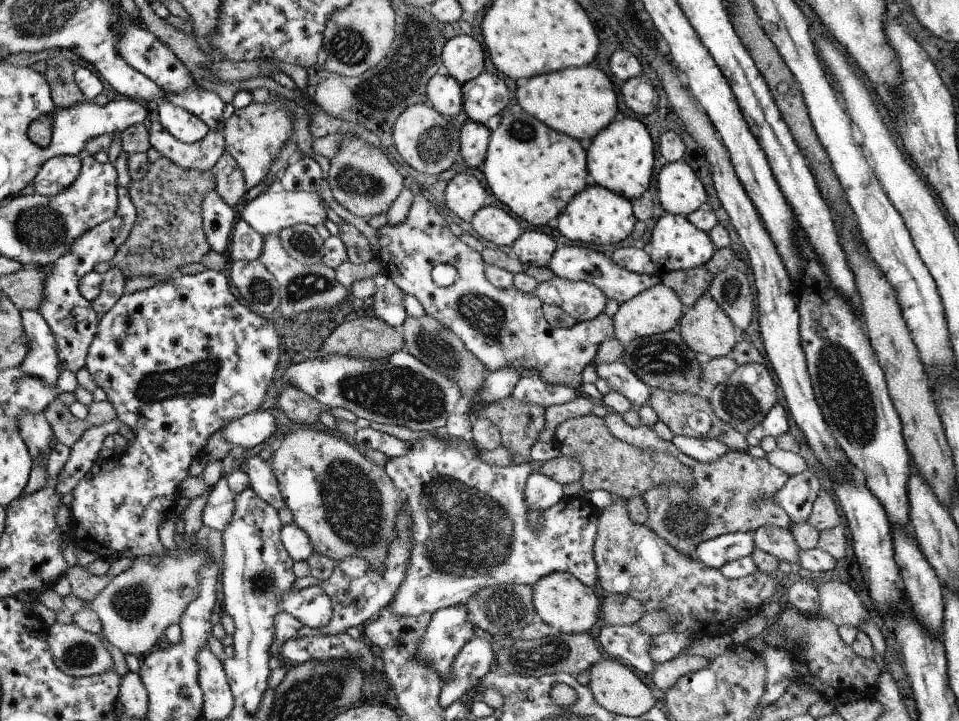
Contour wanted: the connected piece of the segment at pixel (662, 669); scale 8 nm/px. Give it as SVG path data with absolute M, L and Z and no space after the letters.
M681 654L669 659L668 662L657 664L652 671L652 680L664 694L680 680L681 676L696 672L705 666L708 666L709 659L703 656L682 656Z

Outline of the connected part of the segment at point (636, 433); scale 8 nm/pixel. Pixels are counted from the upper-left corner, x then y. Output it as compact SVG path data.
M614 411L603 419L614 438L628 442L636 448L652 448L658 452L674 454L676 460L680 460L692 470L694 488L690 490L657 486L642 494L648 508L647 525L680 554L688 554L695 558L696 546L700 542L726 533L740 531L752 534L764 525L791 528L790 516L774 500L774 494L788 482L791 476L772 466L766 457L756 458L748 452L729 450L716 462L704 463L680 452L672 441L660 438L657 427L647 425L632 427L626 424L623 415Z

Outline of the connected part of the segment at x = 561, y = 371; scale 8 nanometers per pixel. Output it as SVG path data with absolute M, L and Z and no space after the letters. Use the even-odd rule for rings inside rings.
M424 194L414 195L412 206L404 222L396 226L386 224L377 230L381 246L378 259L382 262L386 275L405 294L415 296L424 306L426 315L436 319L444 328L452 330L464 342L466 348L480 360L487 372L496 372L504 368L514 368L522 372L535 369L548 384L568 384L574 390L583 386L582 370L587 364L596 360L602 342L606 342L608 338L614 339L613 318L602 312L596 318L577 322L570 328L550 326L543 313L543 302L535 294L520 292L516 287L500 290L488 282L482 255L460 241L451 232L448 222ZM437 263L451 263L456 268L457 276L452 285L440 287L432 280L432 268Z

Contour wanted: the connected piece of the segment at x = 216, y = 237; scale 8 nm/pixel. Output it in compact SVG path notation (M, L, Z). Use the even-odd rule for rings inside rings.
M210 190L204 198L204 230L207 231L207 241L211 250L224 254L228 248L230 232L236 222L237 211L222 200L216 190Z

